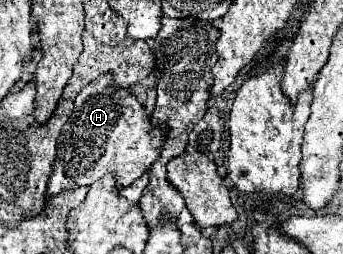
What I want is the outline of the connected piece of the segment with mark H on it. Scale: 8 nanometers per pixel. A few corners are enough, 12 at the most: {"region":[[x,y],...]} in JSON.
{"region":[[103,74],[75,98],[47,196],[153,166],[165,126]]}

